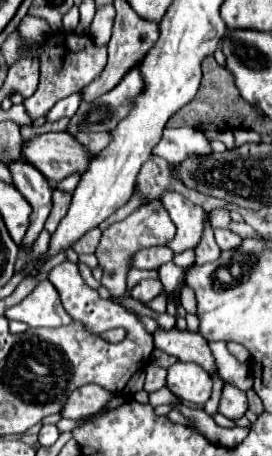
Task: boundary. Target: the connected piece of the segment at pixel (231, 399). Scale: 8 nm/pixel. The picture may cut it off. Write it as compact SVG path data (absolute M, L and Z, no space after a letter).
M224 384L222 388L222 400L220 400L220 408L218 412L224 414L226 418L230 420L238 420L246 414L248 410L248 400L246 400L246 394L242 390L238 390L236 386L230 386L230 384Z

